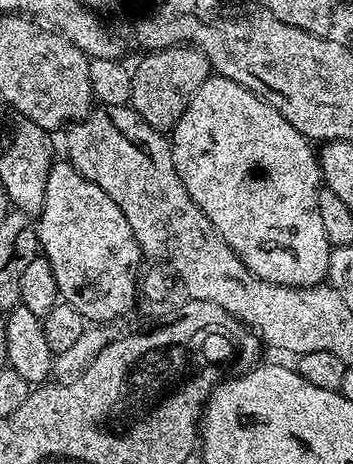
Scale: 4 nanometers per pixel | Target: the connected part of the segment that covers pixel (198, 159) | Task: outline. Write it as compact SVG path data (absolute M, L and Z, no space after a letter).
M210 74L209 79L203 81L203 85L199 85L199 93L195 93L195 97L191 97L191 105L187 105L181 120L173 126L171 146L175 173L179 173L191 201L195 201L195 205L199 205L199 209L203 209L207 221L211 221L215 225L215 229L221 234L225 244L240 257L243 265L247 265L247 269L252 275L257 275L268 283L284 287L315 287L326 282L331 244L327 241L327 232L323 230L323 220L319 217L319 193L323 189L319 155L314 144L304 135L300 135L274 107L267 105L255 93L243 89L243 85L222 75Z

